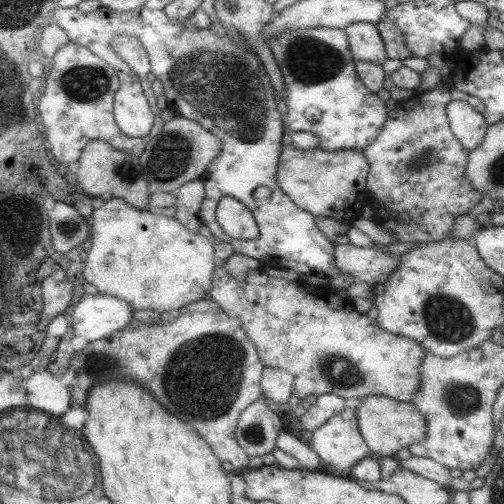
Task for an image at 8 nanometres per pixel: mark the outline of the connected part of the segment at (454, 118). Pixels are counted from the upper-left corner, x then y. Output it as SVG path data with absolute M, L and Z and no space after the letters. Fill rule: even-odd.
M460 99L451 100L445 111L456 138L468 151L476 150L484 140L489 125L484 115Z

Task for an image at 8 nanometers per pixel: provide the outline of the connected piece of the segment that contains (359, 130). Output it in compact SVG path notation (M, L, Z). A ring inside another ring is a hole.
M318 26L288 31L270 39L268 46L276 56L285 80L287 97L284 105L288 111L284 127L286 132L311 132L320 139L319 147L328 152L350 149L363 151L377 139L388 118L389 110L386 101L368 90L360 80L344 29Z

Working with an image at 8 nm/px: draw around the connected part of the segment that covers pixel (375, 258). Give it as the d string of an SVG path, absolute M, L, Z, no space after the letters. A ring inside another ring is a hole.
M352 243L336 244L333 266L343 272L354 276L357 282L366 281L374 287L376 283L383 283L390 273L397 267L397 257L387 254L379 248L360 248Z

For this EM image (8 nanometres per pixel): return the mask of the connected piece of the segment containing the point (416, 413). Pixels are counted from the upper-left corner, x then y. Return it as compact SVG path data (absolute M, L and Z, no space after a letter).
M384 395L362 398L361 405L357 410L357 417L360 432L372 454L377 458L395 457L398 450L422 442L427 435L426 417L414 403L400 402Z

